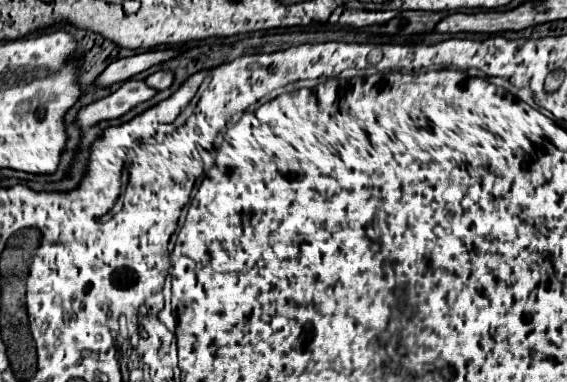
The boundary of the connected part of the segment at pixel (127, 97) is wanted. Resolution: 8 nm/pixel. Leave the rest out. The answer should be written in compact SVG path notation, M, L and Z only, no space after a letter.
M127 80L117 92L83 106L77 112L75 124L79 128L87 128L87 126L93 126L101 120L119 118L125 112L129 112L133 106L149 100L151 96L155 96L155 90L149 88L147 84L143 84L141 80Z

